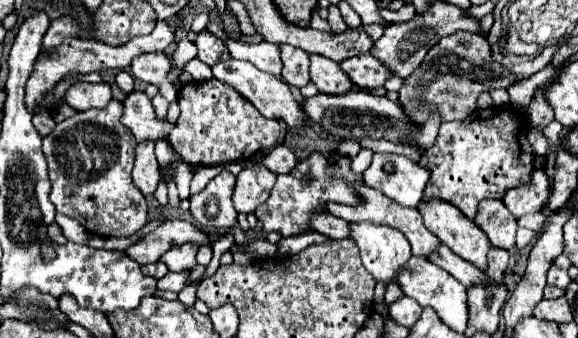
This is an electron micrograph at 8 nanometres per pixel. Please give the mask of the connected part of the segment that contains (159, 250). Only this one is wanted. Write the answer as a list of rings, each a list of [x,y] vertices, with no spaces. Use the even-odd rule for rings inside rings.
[[[173,219],[173,221],[165,221],[145,239],[127,247],[125,253],[129,257],[135,257],[135,261],[139,261],[141,265],[145,265],[145,263],[159,261],[159,257],[173,245],[183,245],[189,241],[199,243],[199,245],[211,245],[211,237],[207,235],[207,231],[201,231],[199,227],[195,227],[189,221]]]

